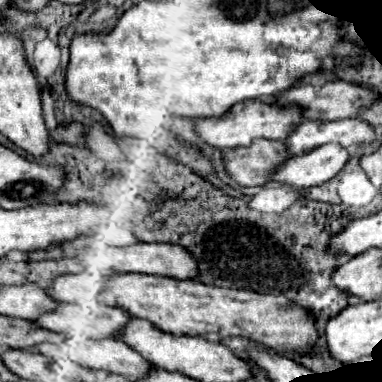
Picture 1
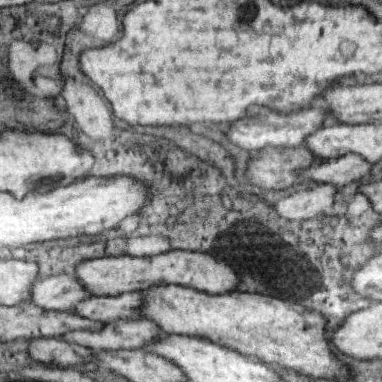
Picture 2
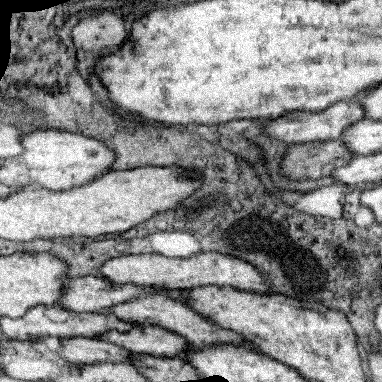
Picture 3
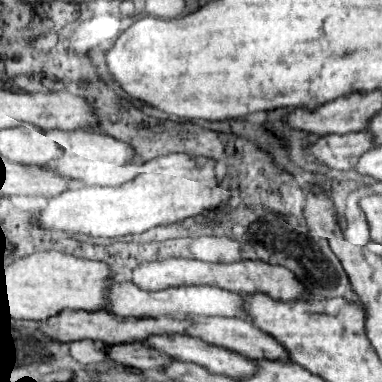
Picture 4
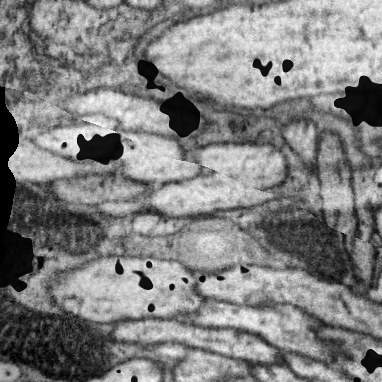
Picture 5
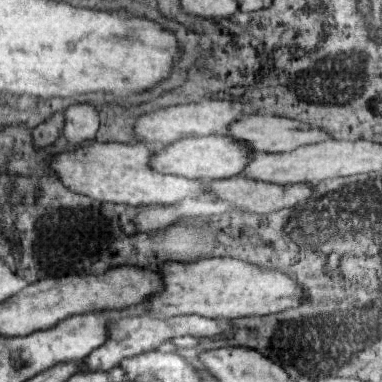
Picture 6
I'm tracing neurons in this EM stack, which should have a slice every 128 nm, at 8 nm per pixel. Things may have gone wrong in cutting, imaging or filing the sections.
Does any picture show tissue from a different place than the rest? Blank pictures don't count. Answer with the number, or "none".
none

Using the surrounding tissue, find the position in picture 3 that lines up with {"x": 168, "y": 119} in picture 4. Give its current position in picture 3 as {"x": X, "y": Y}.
{"x": 178, "y": 122}

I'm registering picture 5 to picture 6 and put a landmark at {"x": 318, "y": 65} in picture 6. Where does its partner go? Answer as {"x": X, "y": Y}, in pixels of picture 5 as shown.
{"x": 54, "y": 61}

